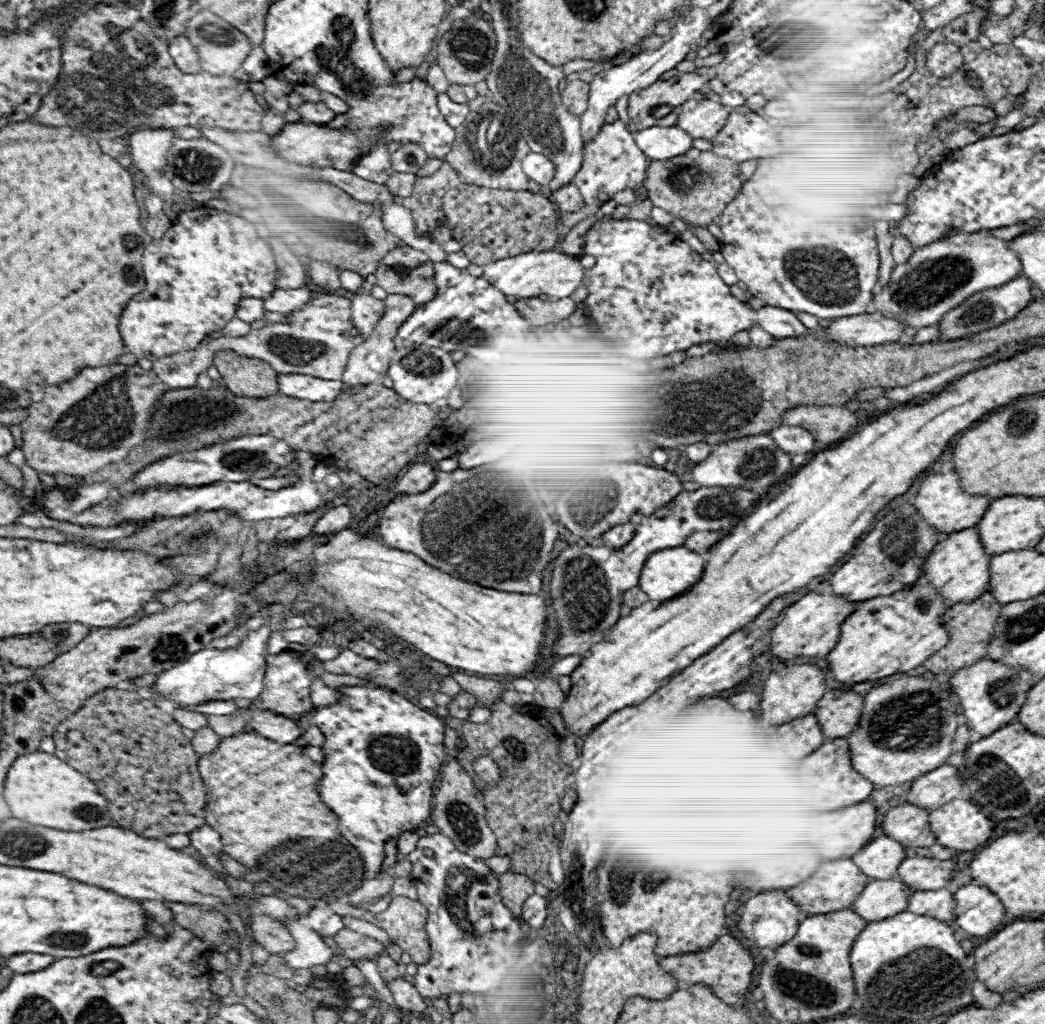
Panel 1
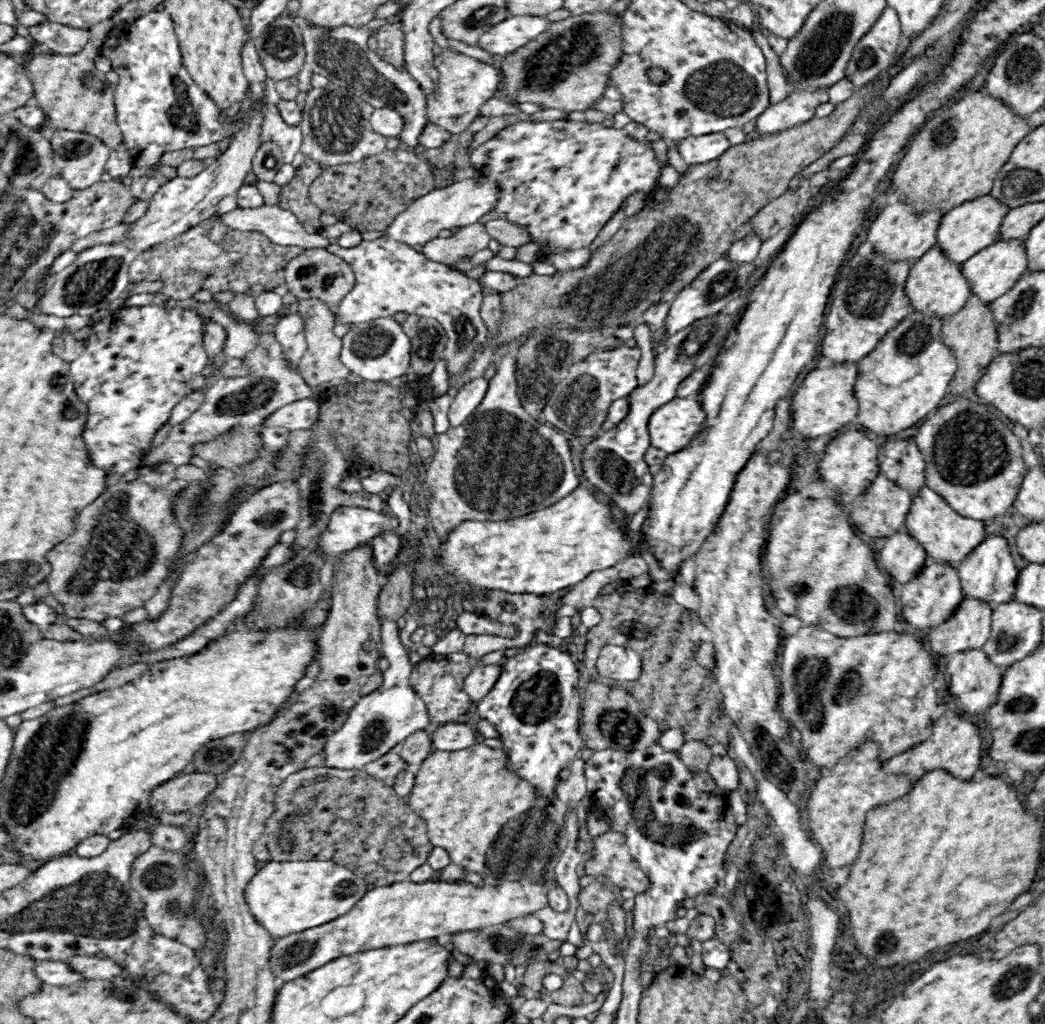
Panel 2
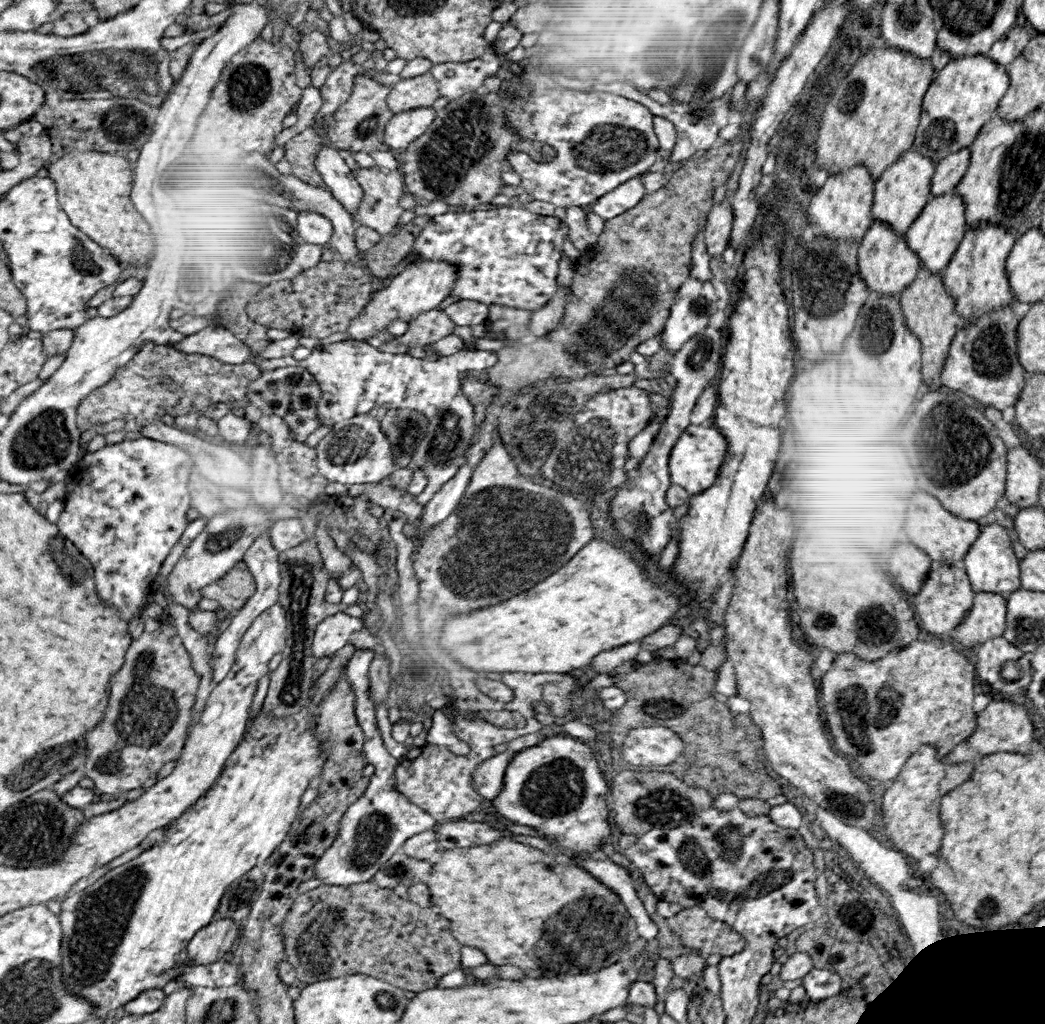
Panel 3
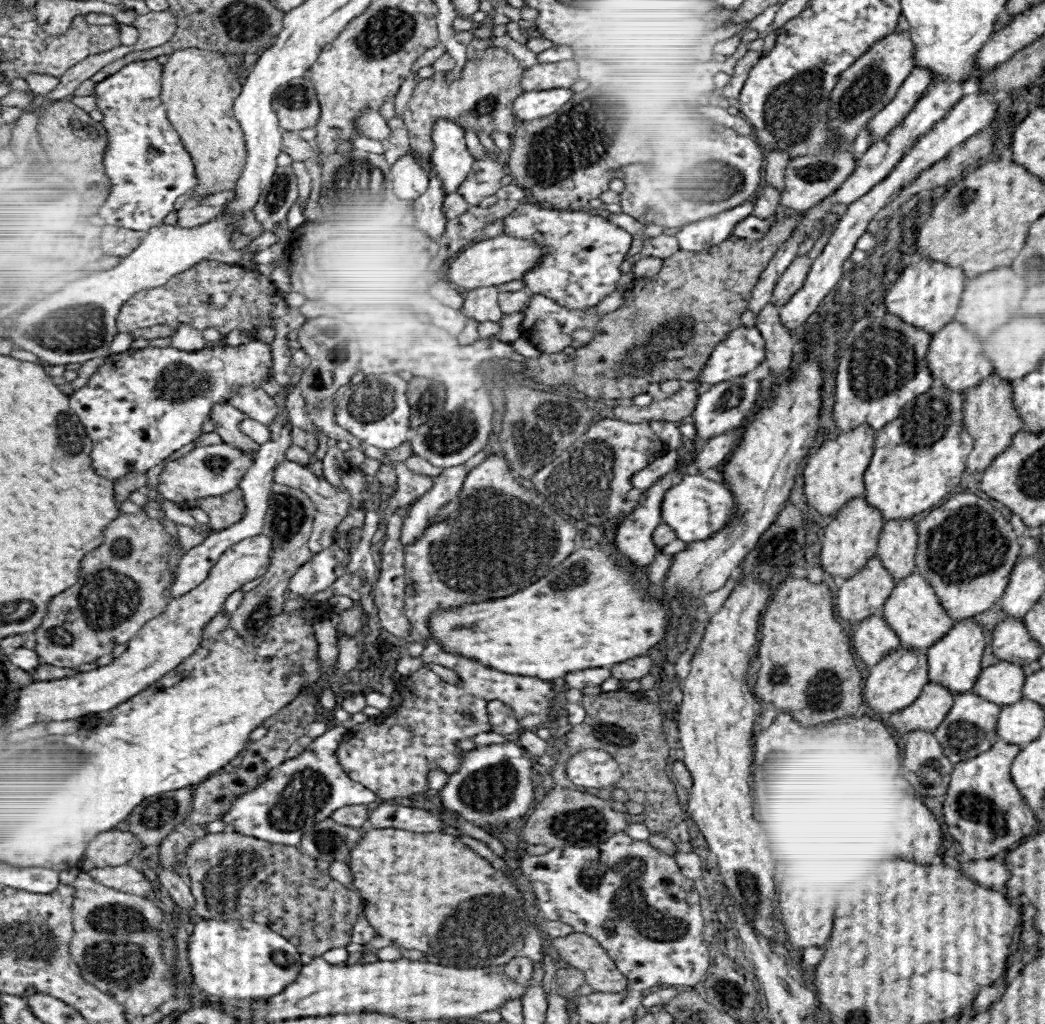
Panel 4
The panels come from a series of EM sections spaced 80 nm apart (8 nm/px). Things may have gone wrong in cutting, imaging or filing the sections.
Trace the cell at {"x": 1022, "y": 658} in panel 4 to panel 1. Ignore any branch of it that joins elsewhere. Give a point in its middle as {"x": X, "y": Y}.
{"x": 905, "y": 823}

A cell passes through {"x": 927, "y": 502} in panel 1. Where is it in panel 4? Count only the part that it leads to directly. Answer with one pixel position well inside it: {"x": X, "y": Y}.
{"x": 927, "y": 295}

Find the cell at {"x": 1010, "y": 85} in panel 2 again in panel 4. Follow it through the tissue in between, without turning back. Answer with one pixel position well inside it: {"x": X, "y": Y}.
{"x": 1034, "y": 146}

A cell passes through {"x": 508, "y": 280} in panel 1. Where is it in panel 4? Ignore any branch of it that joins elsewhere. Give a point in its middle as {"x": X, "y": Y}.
{"x": 503, "y": 258}

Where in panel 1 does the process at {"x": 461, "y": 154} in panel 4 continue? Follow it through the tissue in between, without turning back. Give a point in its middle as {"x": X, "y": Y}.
{"x": 640, "y": 71}

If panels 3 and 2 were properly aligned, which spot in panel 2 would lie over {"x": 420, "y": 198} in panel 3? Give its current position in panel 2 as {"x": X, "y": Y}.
{"x": 510, "y": 103}

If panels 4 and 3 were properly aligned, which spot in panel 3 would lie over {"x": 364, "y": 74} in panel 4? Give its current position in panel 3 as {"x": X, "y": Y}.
{"x": 243, "y": 137}

